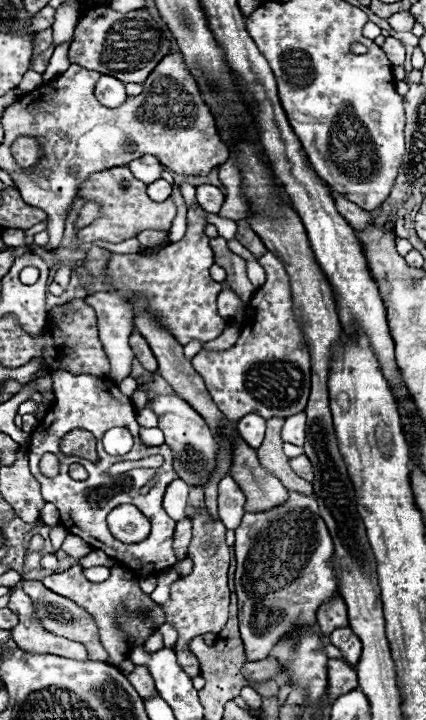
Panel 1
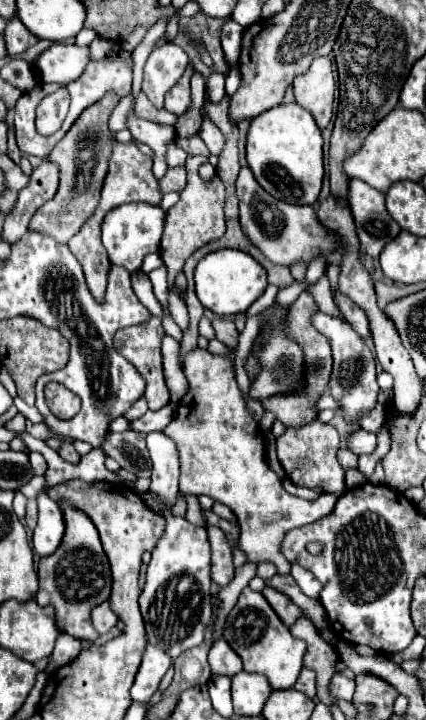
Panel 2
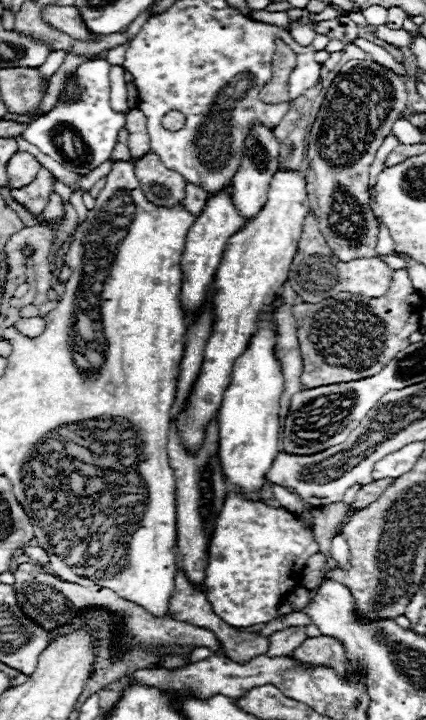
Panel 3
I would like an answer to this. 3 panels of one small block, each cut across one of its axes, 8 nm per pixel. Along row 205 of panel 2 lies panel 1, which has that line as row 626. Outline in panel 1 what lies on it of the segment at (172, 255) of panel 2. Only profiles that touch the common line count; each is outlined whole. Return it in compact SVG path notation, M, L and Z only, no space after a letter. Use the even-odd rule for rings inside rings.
M200 508L190 516L192 522L192 542L188 546L188 556L194 562L194 570L188 576L182 576L170 586L170 600L162 606L166 612L168 622L172 622L178 630L178 642L174 646L178 662L190 674L190 678L196 678L200 674L198 658L186 650L188 642L194 636L200 634L218 634L226 620L228 620L228 604L230 604L230 590L228 590L228 560L230 550L224 542L224 524L220 520L212 520L208 508Z

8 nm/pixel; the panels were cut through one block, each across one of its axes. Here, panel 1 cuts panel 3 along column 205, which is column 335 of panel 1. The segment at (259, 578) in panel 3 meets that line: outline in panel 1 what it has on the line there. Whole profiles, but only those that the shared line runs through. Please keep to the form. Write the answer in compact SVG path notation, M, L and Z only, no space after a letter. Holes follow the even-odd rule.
M288 492L290 498L286 504L272 508L270 512L244 514L242 524L236 528L236 572L234 588L238 594L239 632L246 650L246 660L256 662L264 660L270 654L270 648L286 634L292 626L304 624L312 626L316 622L318 606L328 600L332 594L338 594L338 582L334 580L334 568L330 568L330 556L334 554L334 544L330 532L318 512L316 496L302 496Z

